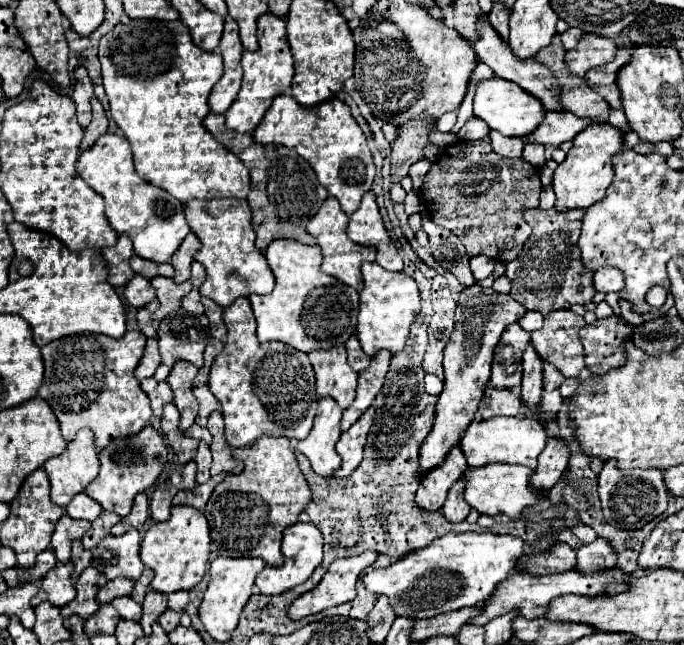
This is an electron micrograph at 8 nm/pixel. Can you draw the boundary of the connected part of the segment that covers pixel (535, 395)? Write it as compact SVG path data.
M528 342L524 356L522 356L522 366L524 366L524 376L522 376L522 400L528 408L536 408L540 402L540 396L544 392L544 376L542 376L542 364L538 352L532 348L532 342Z

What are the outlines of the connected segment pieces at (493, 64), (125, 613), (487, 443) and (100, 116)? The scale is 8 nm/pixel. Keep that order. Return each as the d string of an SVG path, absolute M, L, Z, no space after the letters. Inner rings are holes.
M484 14L478 16L478 20L476 20L476 30L478 30L478 38L474 40L476 56L478 56L484 64L488 64L488 66L496 72L496 76L500 76L500 78L504 78L504 80L510 80L510 82L522 86L522 88L524 88L526 92L530 92L532 96L540 98L540 102L546 106L546 110L562 110L562 106L560 106L560 102L558 102L558 82L552 78L552 72L550 72L546 66L538 64L534 58L528 58L528 60L518 58L518 56L512 52L512 48L508 46L508 42L502 40L500 34L496 34L496 30L490 26L490 22L488 22L488 18L486 18Z
M130 596L114 598L114 600L112 600L112 606L118 610L118 614L120 614L124 620L134 620L134 622L138 622L140 616L142 616L140 604L136 604Z
M496 416L482 422L472 422L464 436L460 438L460 448L466 454L466 462L470 468L480 468L486 464L522 464L528 468L536 468L536 458L546 446L546 430L544 424L536 418L516 418L516 416Z
M92 98L92 122L86 128L86 134L82 140L82 150L90 148L106 132L108 132L108 118L104 114L104 108L98 102L98 98Z

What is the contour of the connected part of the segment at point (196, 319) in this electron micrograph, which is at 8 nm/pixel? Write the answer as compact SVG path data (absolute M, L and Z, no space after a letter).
M184 308L176 310L176 314L168 314L158 326L158 344L162 364L158 366L154 378L166 380L172 366L180 360L188 360L194 366L202 366L202 352L206 342L210 340L208 318L188 314Z

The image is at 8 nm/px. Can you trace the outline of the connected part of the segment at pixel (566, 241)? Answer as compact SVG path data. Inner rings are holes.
M556 208L524 210L524 220L532 226L532 236L526 240L520 256L506 264L506 276L512 280L510 296L528 310L538 310L548 316L554 310L568 310L574 304L588 304L594 298L594 272L586 270L580 262L578 236L582 218L584 210L580 208L566 212Z

